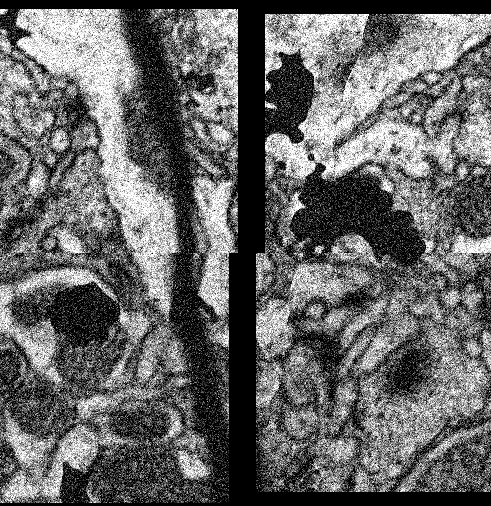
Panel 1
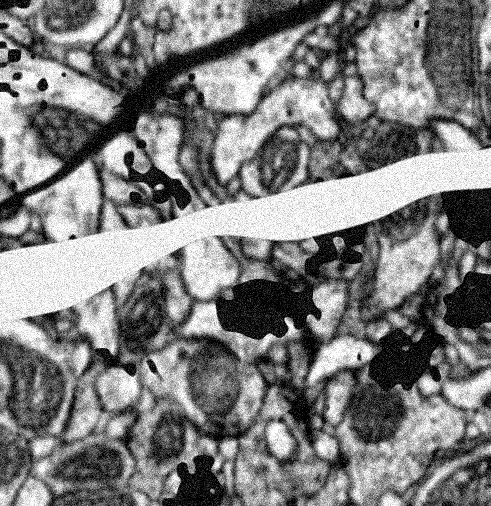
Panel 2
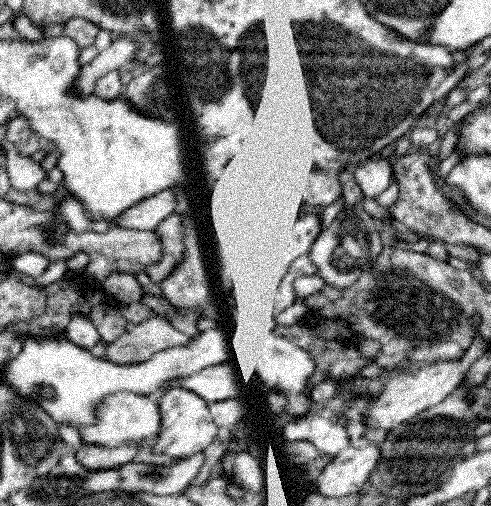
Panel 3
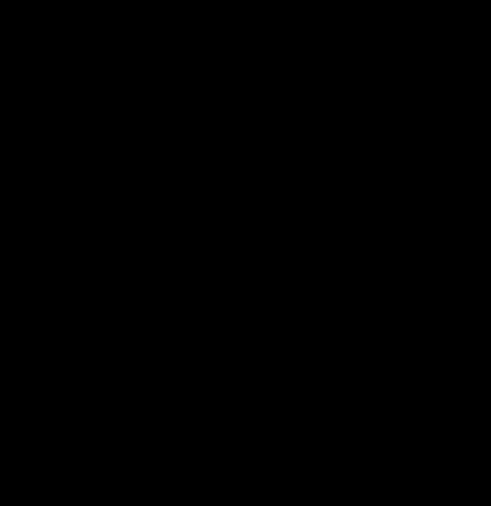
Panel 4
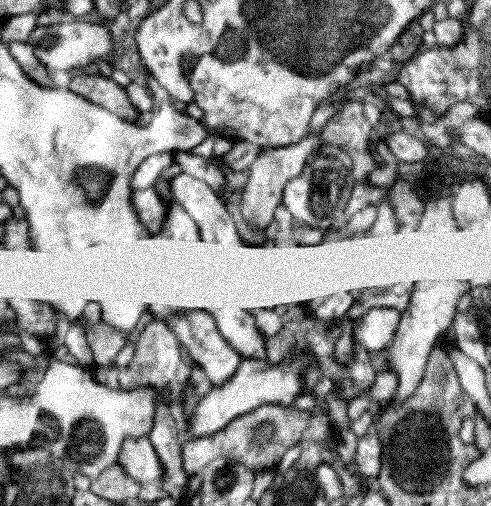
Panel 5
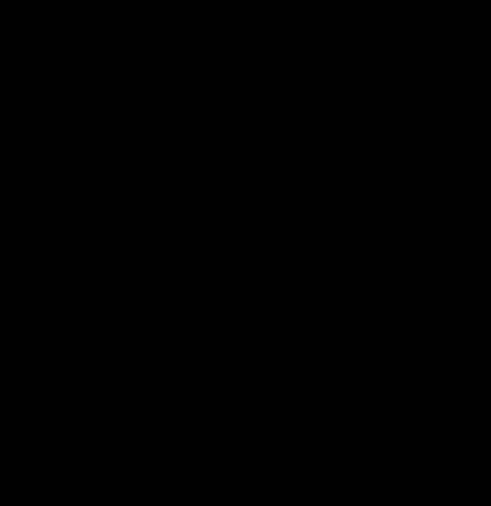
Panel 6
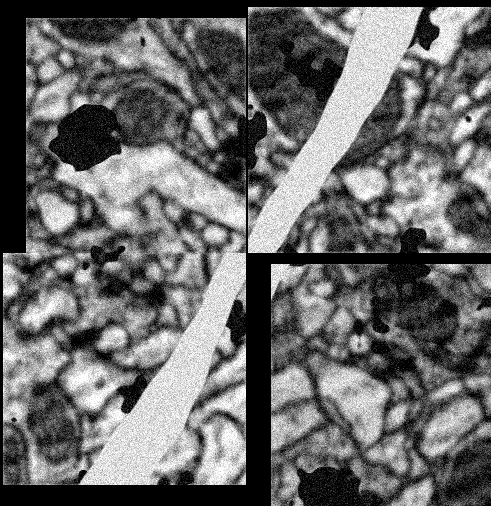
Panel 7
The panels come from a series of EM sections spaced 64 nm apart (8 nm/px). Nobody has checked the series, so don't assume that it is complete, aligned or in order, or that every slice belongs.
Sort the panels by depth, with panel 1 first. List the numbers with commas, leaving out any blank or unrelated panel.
1, 2, 5, 3, 7

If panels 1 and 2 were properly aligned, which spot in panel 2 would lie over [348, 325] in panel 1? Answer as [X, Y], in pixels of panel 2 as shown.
[311, 371]

